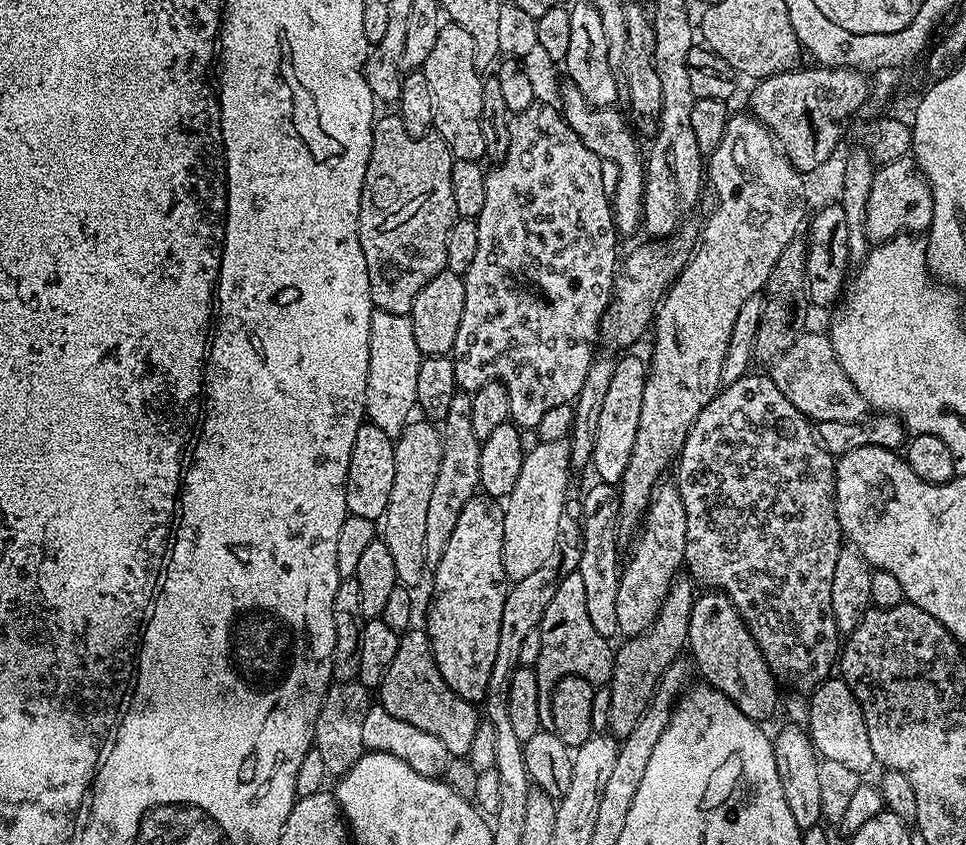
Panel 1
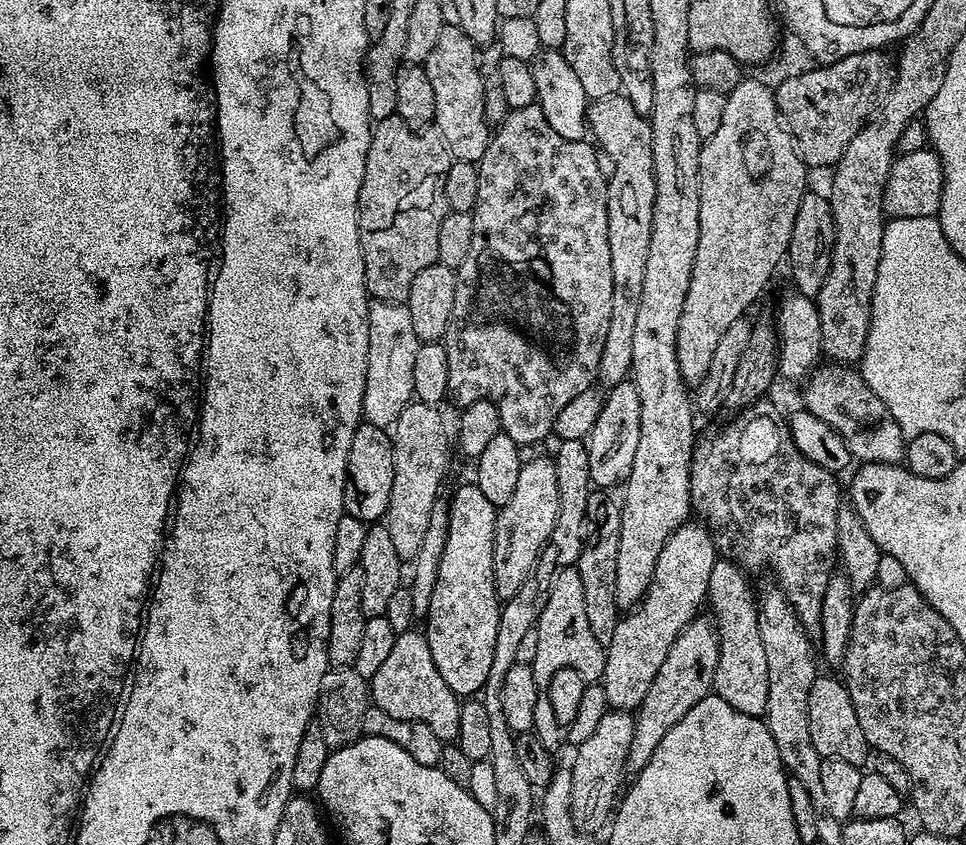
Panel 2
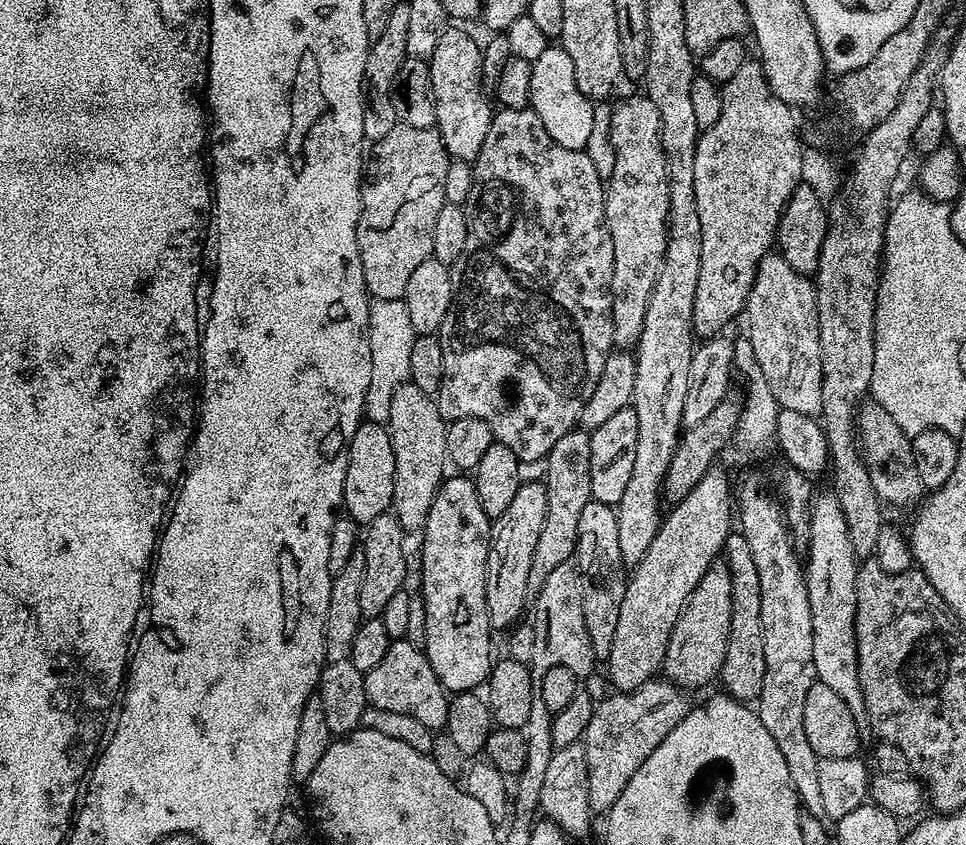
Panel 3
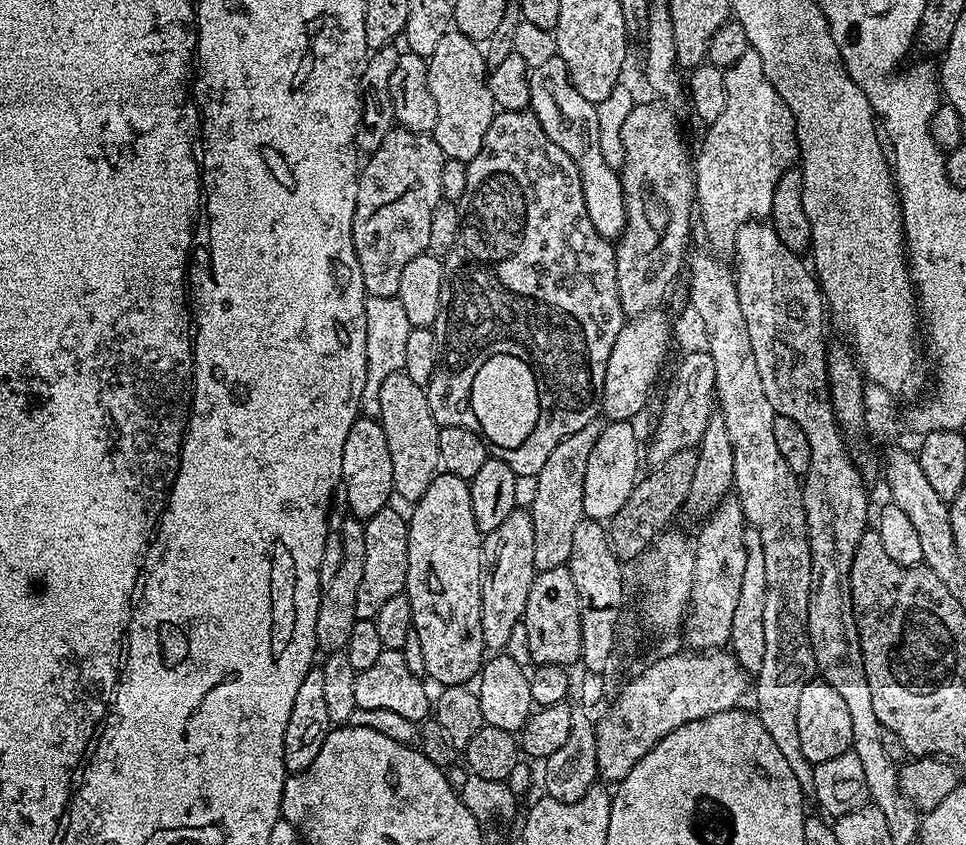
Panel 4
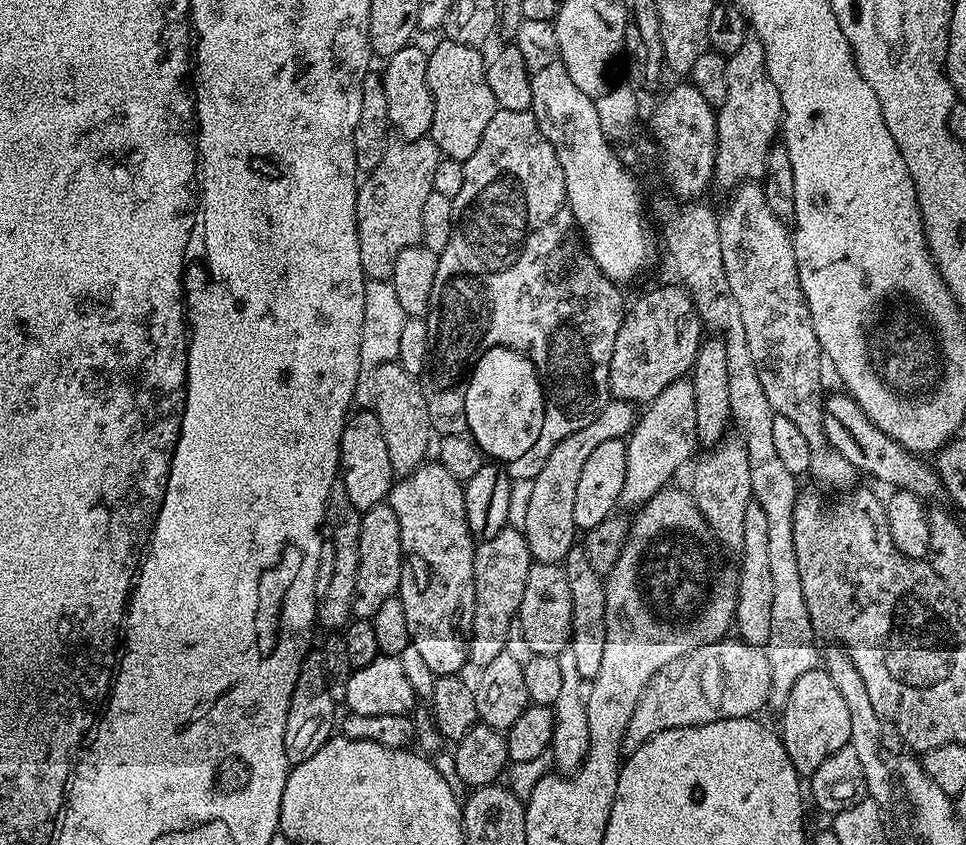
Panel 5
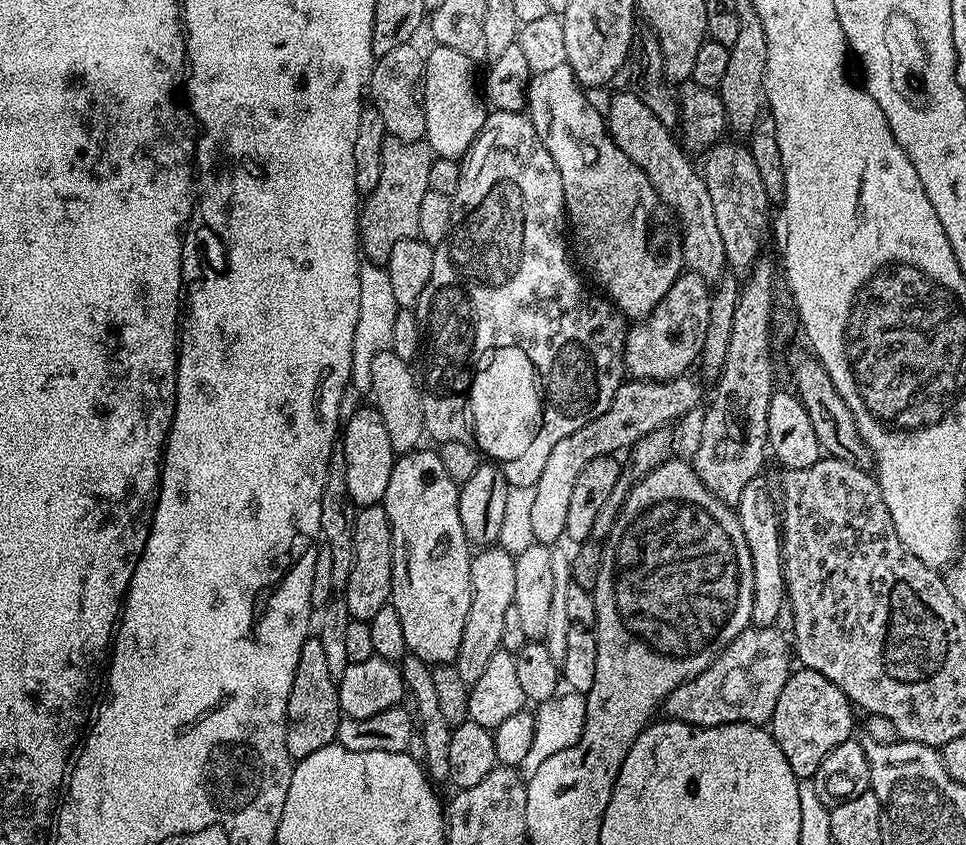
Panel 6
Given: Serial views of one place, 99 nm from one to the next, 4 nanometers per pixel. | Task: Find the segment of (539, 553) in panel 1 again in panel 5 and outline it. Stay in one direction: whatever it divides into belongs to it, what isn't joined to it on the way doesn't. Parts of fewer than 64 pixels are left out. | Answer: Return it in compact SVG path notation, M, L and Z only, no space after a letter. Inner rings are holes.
M511 526L502 529L494 538L479 541L474 551L476 609L468 642L468 659L473 665L476 663L477 669L481 669L507 649L510 622L519 617L522 594L526 590L526 574L530 574L530 566L534 561L523 531Z

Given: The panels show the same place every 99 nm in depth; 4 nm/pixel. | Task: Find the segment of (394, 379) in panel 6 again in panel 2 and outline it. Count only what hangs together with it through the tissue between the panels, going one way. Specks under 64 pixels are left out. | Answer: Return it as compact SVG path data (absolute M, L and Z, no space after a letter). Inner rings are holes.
M413 402L402 410L398 422L392 425L392 453L394 454L394 487L390 490L390 502L386 513L386 523L390 530L390 539L394 541L394 550L398 550L401 561L415 561L418 550L422 550L422 538L426 535L426 526L430 523L430 510L441 495L444 475L448 472L448 444L450 448L450 428L444 425L439 407L431 404Z

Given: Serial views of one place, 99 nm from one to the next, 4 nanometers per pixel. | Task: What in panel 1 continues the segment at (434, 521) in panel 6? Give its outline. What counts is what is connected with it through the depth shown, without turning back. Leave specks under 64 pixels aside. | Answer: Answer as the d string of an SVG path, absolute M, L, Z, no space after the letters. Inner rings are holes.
M477 494L462 506L454 534L434 569L436 581L432 584L432 609L428 612L426 631L432 643L442 678L464 700L483 701L486 686L490 682L490 670L494 666L494 654L498 654L498 630L502 626L502 606L508 597L510 581L502 566L502 534L504 533L504 504L497 497Z

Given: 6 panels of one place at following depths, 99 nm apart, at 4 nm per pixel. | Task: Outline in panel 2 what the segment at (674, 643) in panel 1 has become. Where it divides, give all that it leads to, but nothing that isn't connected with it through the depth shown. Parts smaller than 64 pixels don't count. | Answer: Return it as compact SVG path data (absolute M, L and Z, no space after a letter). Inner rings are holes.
M685 522L662 546L662 554L658 554L658 562L654 566L654 578L650 578L650 586L640 603L627 614L621 615L614 626L614 638L606 646L604 654L604 674L602 683L606 690L609 709L618 712L632 712L640 707L646 698L646 690L650 690L650 682L658 675L666 654L670 654L670 646L674 646L674 638L689 622L696 619L701 611L700 603L705 603L710 586L710 570L714 570L714 562L718 559L716 541L703 523Z

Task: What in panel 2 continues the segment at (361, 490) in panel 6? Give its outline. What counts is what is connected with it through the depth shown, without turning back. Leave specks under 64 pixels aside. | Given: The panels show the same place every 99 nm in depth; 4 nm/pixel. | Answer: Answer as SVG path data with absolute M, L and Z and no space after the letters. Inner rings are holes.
M362 422L350 442L348 481L344 483L344 510L347 515L365 522L376 522L387 513L390 490L394 487L392 437L373 424Z

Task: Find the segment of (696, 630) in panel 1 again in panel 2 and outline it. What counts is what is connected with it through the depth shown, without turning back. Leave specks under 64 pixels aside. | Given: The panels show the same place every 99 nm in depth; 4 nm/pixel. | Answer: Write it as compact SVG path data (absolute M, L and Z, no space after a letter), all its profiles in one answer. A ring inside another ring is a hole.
M718 558L714 562L714 570L710 570L710 586L706 597L712 603L711 619L716 626L718 642L718 666L714 670L712 692L722 698L722 702L730 702L734 710L742 710L742 714L763 717L766 713L766 698L770 698L770 678L766 670L766 650L762 646L762 630L758 626L760 609L757 597L752 596L752 588L748 585L749 573L741 568L735 560Z

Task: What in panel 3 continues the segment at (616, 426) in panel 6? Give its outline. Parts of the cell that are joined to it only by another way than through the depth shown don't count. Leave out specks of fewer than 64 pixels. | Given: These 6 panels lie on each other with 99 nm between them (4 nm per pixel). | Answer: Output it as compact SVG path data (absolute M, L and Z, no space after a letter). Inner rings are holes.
M573 430L562 434L558 442L548 452L548 474L543 483L546 486L546 522L542 522L542 534L538 534L538 546L534 546L534 562L530 566L529 593L535 594L542 590L542 582L546 582L547 576L555 570L559 564L571 561L576 554L576 539L578 538L578 517L586 502L592 499L590 490L590 442L591 435L584 430Z

